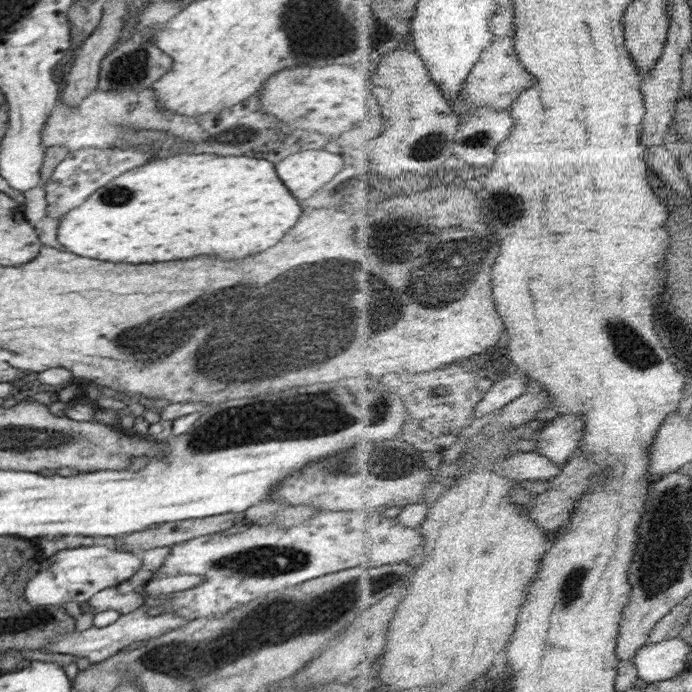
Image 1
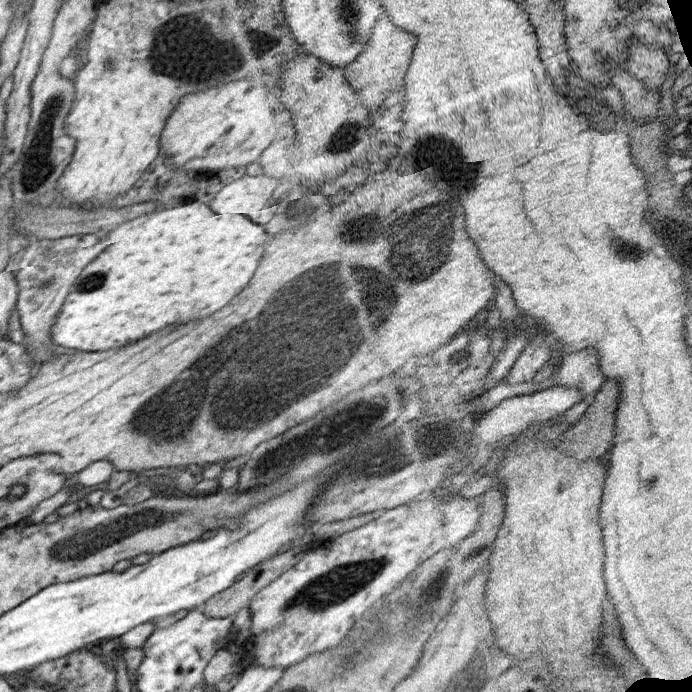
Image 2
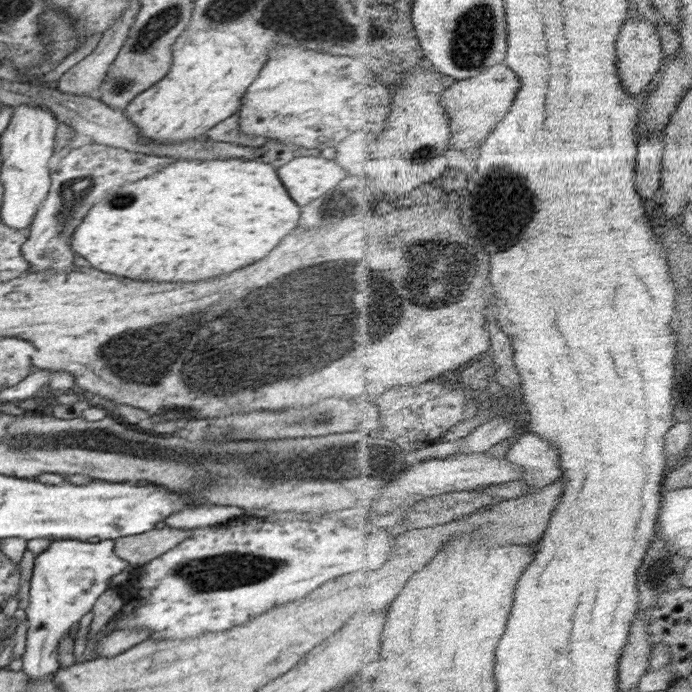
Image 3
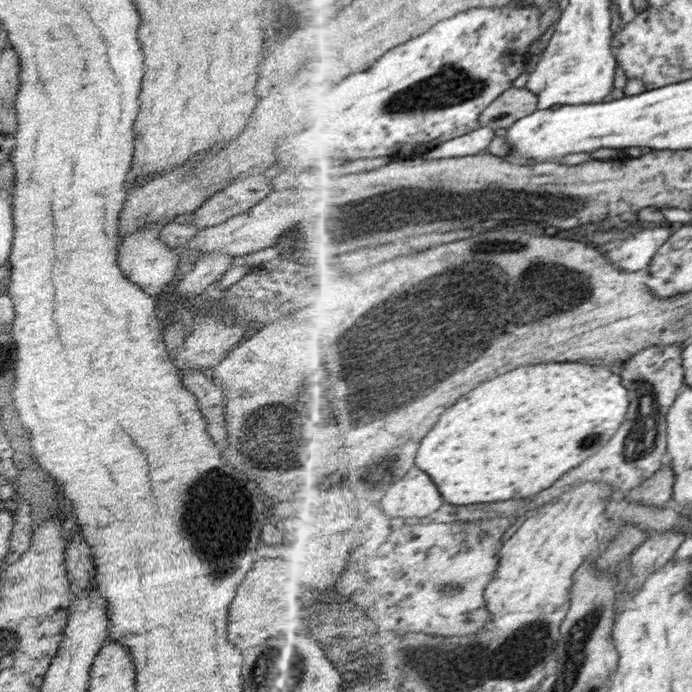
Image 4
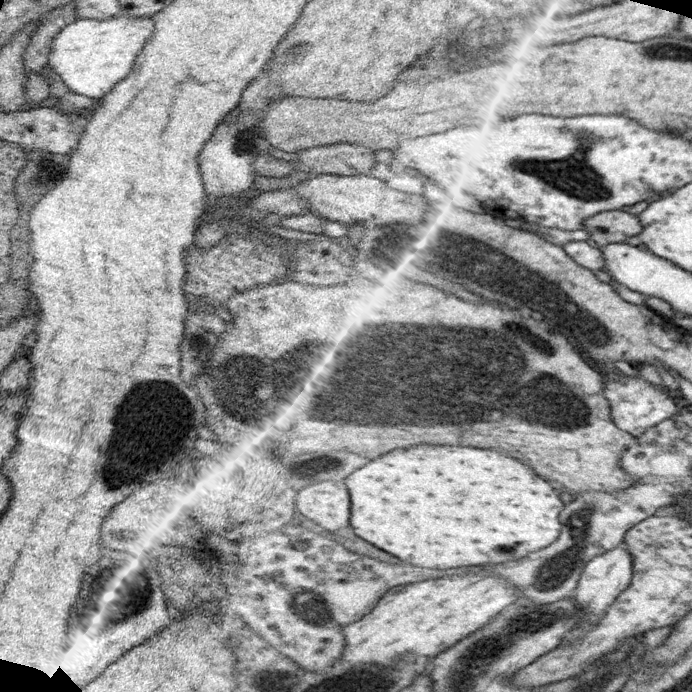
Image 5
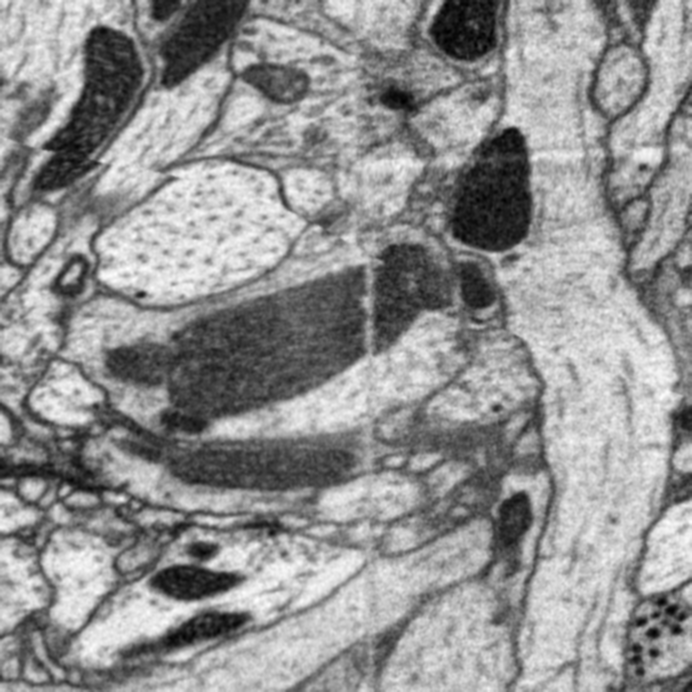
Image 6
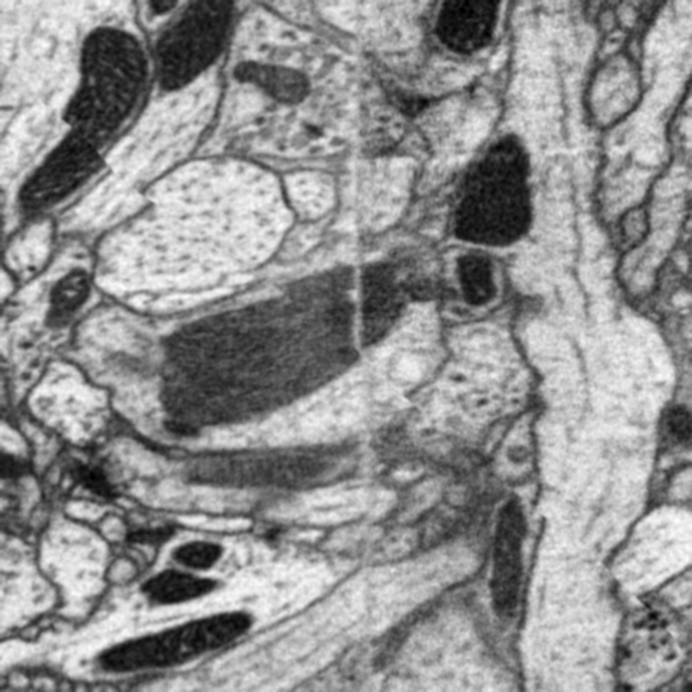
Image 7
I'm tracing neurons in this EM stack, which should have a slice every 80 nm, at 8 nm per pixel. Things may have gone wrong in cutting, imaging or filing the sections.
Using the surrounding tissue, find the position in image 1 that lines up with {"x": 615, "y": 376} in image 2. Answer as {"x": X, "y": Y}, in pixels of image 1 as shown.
{"x": 579, "y": 465}

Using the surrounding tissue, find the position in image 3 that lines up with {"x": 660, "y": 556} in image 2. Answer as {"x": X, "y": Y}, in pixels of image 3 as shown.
{"x": 560, "y": 650}

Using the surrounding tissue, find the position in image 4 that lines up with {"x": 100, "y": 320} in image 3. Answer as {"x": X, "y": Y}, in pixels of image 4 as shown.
{"x": 593, "y": 322}

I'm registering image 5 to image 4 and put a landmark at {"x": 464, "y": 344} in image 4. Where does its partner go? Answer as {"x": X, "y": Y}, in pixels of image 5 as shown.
{"x": 448, "y": 405}

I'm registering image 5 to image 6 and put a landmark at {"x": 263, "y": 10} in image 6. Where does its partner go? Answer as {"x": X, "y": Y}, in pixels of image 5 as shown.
{"x": 302, "y": 681}

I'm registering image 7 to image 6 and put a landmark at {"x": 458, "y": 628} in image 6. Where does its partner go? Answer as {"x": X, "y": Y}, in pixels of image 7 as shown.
{"x": 456, "y": 630}

